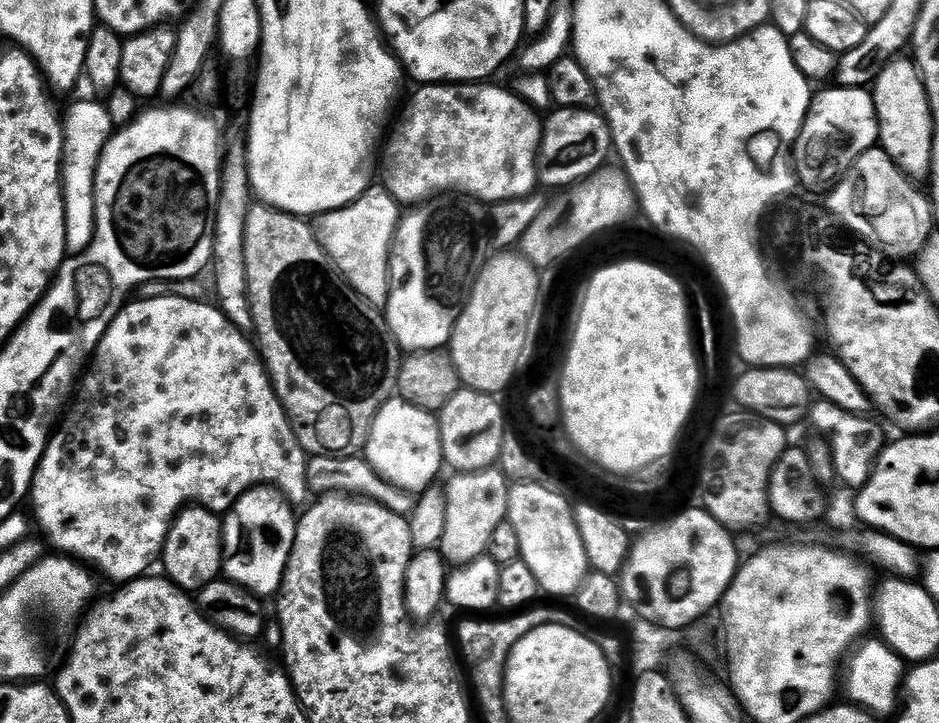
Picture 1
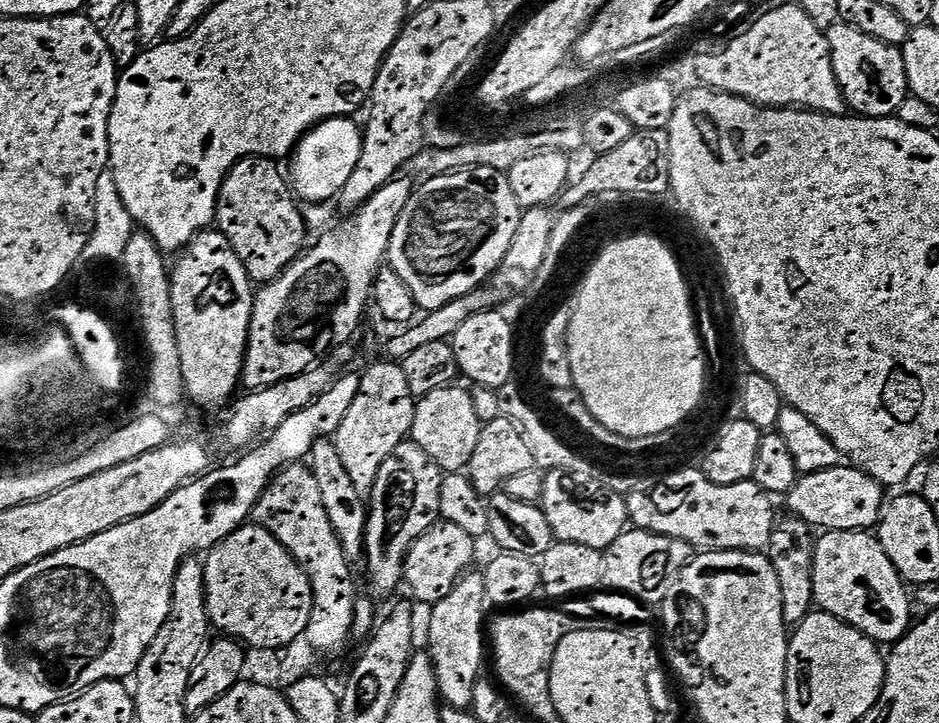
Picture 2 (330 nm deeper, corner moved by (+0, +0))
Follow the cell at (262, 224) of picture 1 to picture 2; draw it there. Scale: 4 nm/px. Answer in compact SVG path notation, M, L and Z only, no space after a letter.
M263 156L239 160L222 182L216 203L215 223L230 246L234 246L236 257L246 266L248 279L253 282L276 280L302 255L309 243L309 225L306 216L300 213L301 205L290 191L285 173L283 176L272 164L275 163Z

